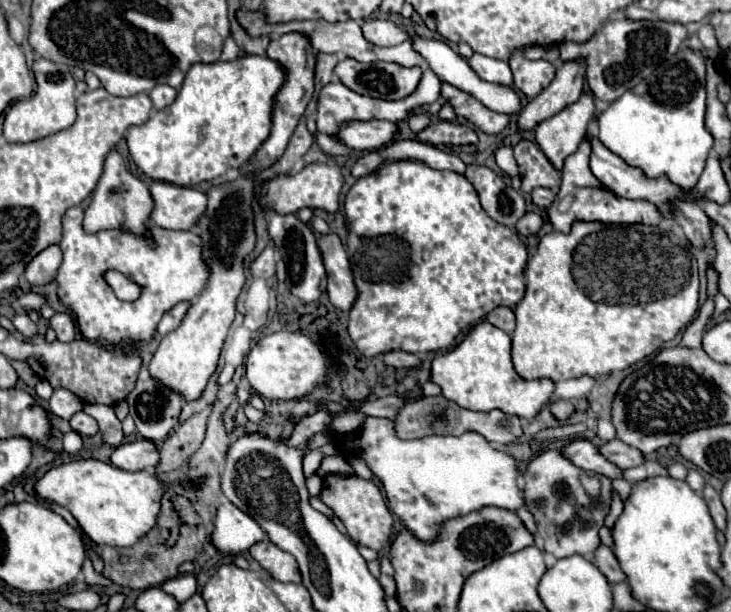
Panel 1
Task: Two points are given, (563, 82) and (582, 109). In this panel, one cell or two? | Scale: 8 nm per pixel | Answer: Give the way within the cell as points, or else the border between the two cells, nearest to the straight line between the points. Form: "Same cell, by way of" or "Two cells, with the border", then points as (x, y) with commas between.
Two cells, with the border (535, 129), (545, 120), (550, 120), (567, 106), (577, 102), (582, 93), (586, 91)

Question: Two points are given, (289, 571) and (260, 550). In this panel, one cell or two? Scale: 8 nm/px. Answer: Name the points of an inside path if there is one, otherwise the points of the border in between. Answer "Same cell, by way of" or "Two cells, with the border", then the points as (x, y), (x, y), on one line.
Same cell, by way of (282, 572)

